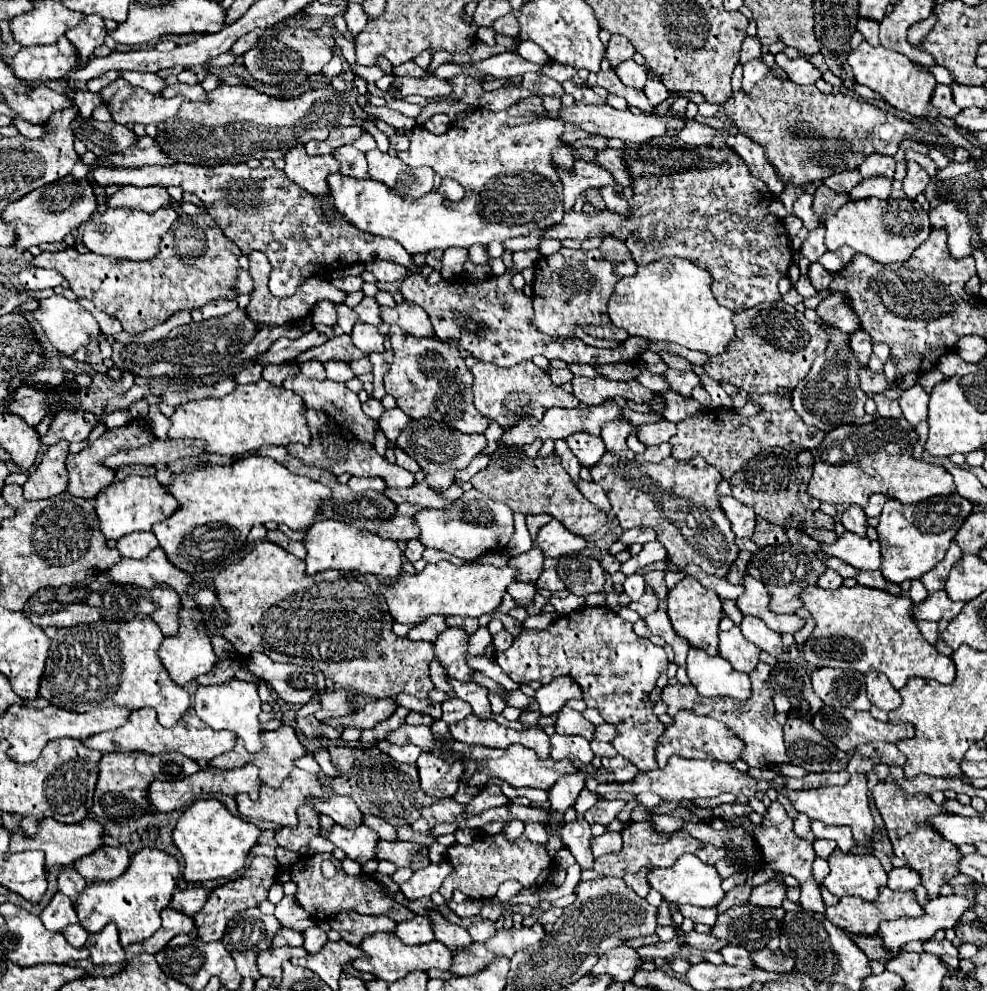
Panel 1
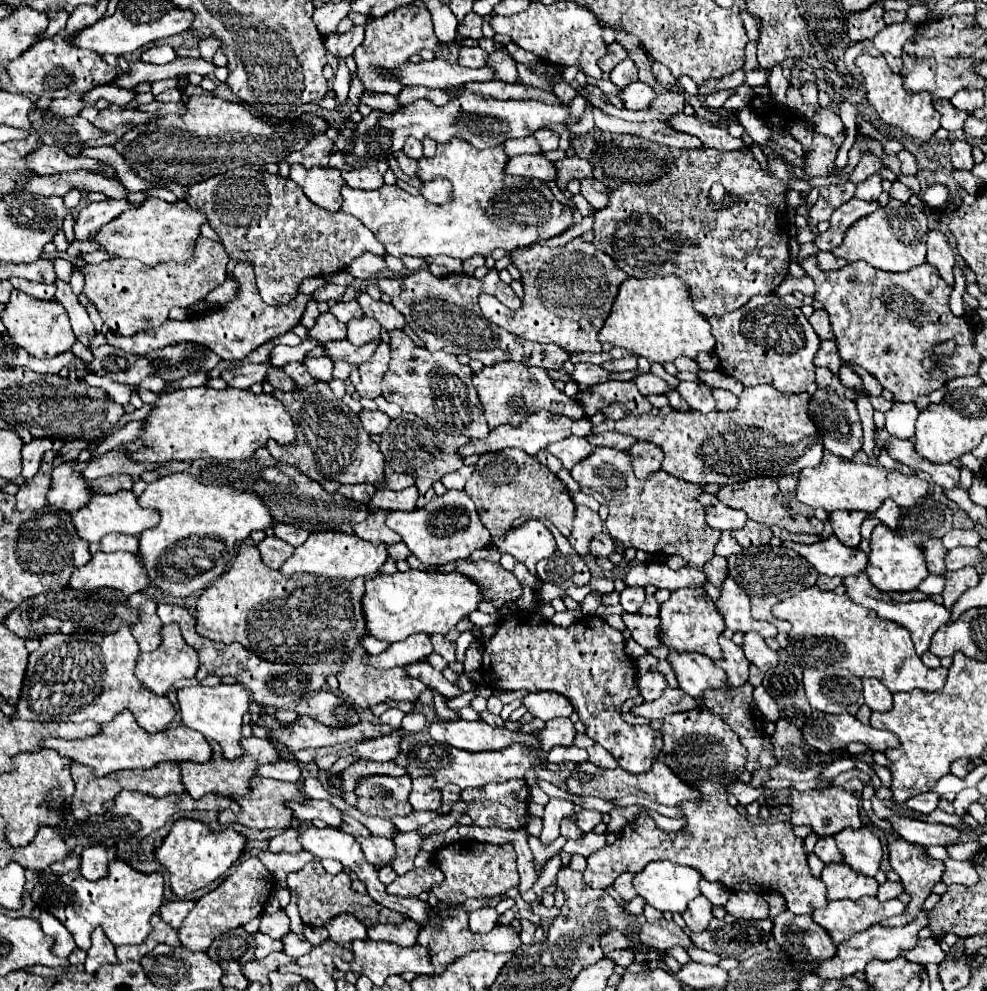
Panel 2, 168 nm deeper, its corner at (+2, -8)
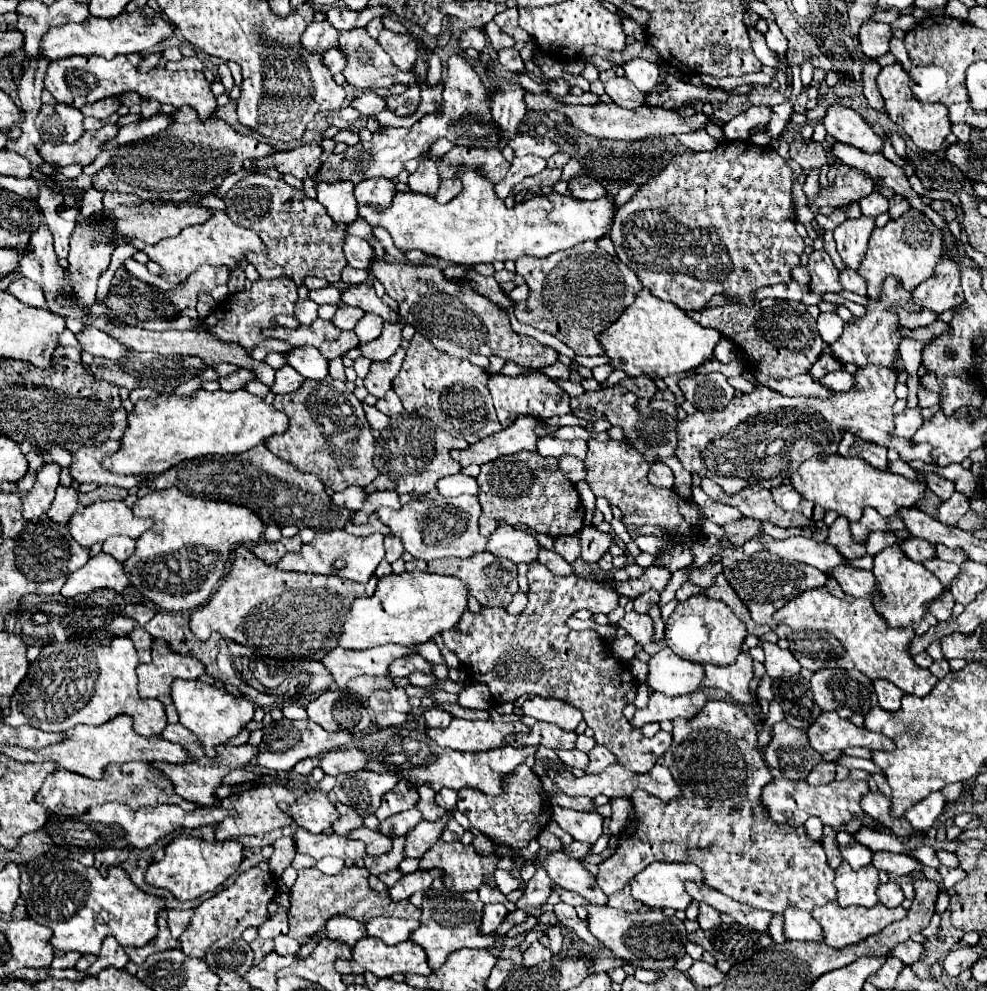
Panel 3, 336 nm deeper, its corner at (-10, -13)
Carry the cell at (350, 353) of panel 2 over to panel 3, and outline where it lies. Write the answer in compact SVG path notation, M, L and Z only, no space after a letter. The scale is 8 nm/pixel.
M384 323L384 331L378 339L360 345L362 355L372 361L382 361L394 355L394 351L400 347L402 341L402 323Z

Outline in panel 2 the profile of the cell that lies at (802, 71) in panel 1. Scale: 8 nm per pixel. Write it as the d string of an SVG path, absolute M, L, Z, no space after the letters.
M810 80L808 82L802 82L800 84L800 92L802 92L802 98L804 98L806 104L814 106L818 102L818 88L816 88L814 82L810 82Z

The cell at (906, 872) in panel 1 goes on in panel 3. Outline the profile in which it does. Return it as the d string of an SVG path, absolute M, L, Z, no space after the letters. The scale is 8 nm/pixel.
M888 881L888 883L880 883L878 885L878 899L886 907L898 907L904 901L904 893L902 893L900 885Z

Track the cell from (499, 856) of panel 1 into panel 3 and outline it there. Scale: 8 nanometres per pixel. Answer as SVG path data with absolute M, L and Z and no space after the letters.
M436 841L436 843L422 855L418 869L420 869L420 871L426 871L426 869L432 869L432 867L438 867L438 869L442 871L446 889L456 891L456 893L462 893L462 891L478 891L478 887L482 885L484 877L486 877L486 881L488 881L490 887L496 887L496 881L494 881L496 861L498 861L498 859L496 859L494 855L486 855L486 857L478 855L472 845L462 845L460 841L452 841L452 843Z

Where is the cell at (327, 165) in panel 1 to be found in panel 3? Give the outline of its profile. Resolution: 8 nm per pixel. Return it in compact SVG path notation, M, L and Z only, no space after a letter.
M350 181L318 183L316 201L324 205L326 213L336 221L350 225L358 219L358 203L354 199L354 185Z

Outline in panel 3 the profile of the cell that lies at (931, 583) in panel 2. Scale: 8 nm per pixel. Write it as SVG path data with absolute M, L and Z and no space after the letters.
M930 559L930 561L926 561L924 563L924 567L930 571L930 573L934 573L940 581L942 581L942 585L948 589L950 587L950 581L958 575L958 571L960 571L960 567L958 565L954 565L954 563L946 563L946 561L940 561L940 559Z

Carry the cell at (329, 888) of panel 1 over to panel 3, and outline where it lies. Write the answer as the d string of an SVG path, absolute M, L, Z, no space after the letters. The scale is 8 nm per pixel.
M316 867L302 869L298 871L298 877L292 885L292 895L290 895L290 911L288 911L288 921L290 921L290 931L288 935L302 945L308 943L308 939L324 929L324 923L332 915L346 915L352 917L360 923L368 923L374 917L402 917L402 919L420 919L422 911L414 907L410 901L400 901L394 903L390 895L372 895L372 889L368 885L368 869L366 867L344 867L336 875L324 875Z

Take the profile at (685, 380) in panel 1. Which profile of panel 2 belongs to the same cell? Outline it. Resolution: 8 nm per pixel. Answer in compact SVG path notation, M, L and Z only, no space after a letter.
M640 374L634 378L638 390L644 394L644 396L650 396L650 394L668 394L672 390L672 386L668 382L664 382L662 378L654 376L654 374Z

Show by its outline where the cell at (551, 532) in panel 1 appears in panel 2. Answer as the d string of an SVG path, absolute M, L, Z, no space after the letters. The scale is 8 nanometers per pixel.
M540 520L524 522L522 526L510 530L504 538L496 538L492 546L498 552L512 554L534 576L536 576L536 564L544 558L550 558L558 550L554 536Z

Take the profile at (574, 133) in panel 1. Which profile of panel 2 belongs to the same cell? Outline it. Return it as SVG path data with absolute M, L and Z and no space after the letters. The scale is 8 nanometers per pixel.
M538 130L534 134L534 138L538 140L538 144L542 146L544 152L548 150L558 150L558 142L560 142L560 134L554 130Z

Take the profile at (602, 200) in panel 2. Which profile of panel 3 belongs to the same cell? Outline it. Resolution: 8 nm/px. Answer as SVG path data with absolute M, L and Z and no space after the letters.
M578 175L578 177L570 179L568 191L572 197L588 199L588 201L594 201L594 199L600 199L606 195L606 189L596 179L592 179L590 175Z

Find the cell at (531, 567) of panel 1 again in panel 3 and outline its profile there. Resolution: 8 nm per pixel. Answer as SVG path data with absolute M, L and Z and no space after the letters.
M484 551L478 555L470 555L464 559L438 559L438 561L410 561L406 563L406 571L426 571L426 573L440 573L440 575L452 575L458 577L460 581L466 583L468 593L478 599L478 603L486 605L486 607L506 607L514 593L518 591L518 581L516 581L516 565L504 557L494 557L492 553Z

